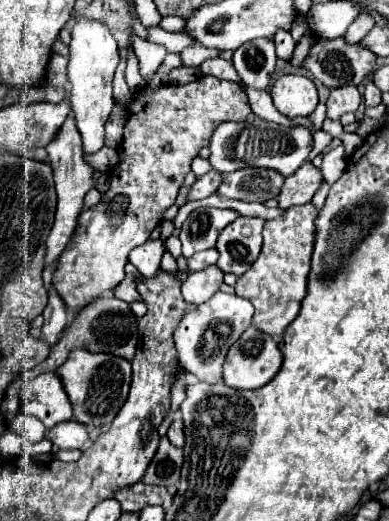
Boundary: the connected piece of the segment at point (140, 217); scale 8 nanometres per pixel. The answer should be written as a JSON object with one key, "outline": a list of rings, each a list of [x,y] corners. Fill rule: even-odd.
{"outline":[[[202,75],[198,81],[186,85],[164,85],[152,95],[136,93],[134,103],[128,107],[120,161],[116,167],[110,169],[110,191],[102,197],[98,205],[86,209],[80,215],[76,237],[72,239],[72,245],[68,245],[68,249],[62,253],[54,271],[54,289],[68,311],[78,313],[96,297],[102,297],[106,291],[112,291],[124,279],[124,265],[128,263],[128,253],[148,241],[152,229],[162,221],[164,211],[174,205],[178,189],[184,183],[184,175],[190,171],[190,161],[198,155],[200,147],[208,145],[212,137],[210,133],[216,129],[216,125],[220,125],[222,121],[246,121],[248,115],[248,97],[240,89],[240,85],[208,75]]]}

